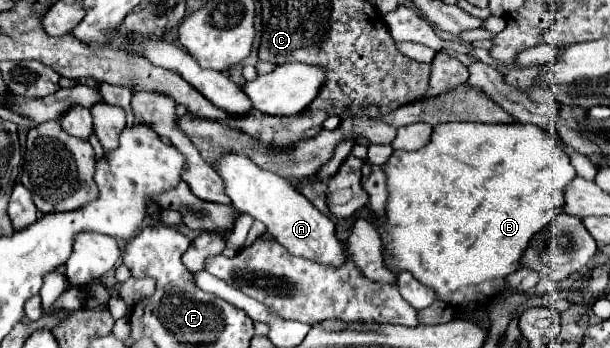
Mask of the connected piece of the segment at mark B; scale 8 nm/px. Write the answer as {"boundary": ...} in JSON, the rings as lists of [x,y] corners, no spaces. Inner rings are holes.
{"boundary":[[[441,123],[433,129],[431,141],[417,151],[395,151],[391,159],[381,167],[387,175],[387,205],[385,217],[379,219],[375,213],[367,217],[381,235],[383,261],[393,271],[409,271],[417,281],[431,287],[437,299],[451,307],[463,307],[467,311],[483,309],[499,291],[505,291],[505,277],[521,267],[521,257],[535,233],[539,233],[553,217],[563,213],[563,189],[573,181],[575,169],[569,163],[569,155],[557,147],[557,139],[545,129],[535,125],[487,125],[487,123]]]}

